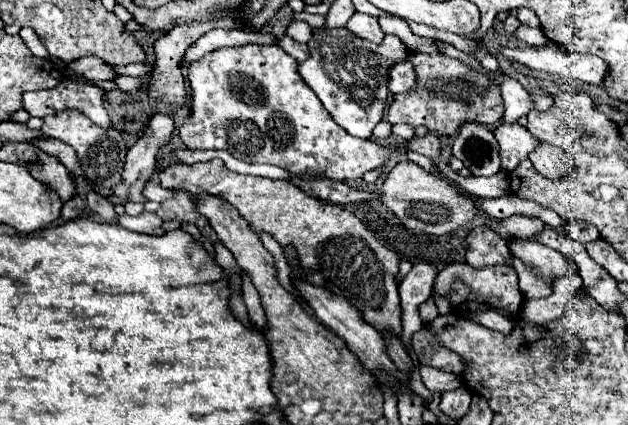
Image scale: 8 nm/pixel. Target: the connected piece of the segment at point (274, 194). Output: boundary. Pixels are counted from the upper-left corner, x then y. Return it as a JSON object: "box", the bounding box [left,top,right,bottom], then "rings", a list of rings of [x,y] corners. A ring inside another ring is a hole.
{"box":[158,158,402,334],"rings":[[[218,158],[208,160],[208,162],[198,162],[192,166],[174,164],[174,166],[168,166],[166,170],[162,170],[158,174],[158,178],[164,188],[178,188],[178,190],[186,190],[192,194],[212,194],[212,196],[220,196],[220,198],[228,200],[250,222],[250,226],[256,232],[262,232],[262,230],[270,232],[280,242],[280,246],[288,246],[288,242],[290,242],[296,248],[300,268],[306,272],[304,278],[308,282],[312,282],[316,286],[324,286],[330,292],[348,298],[360,310],[364,320],[368,320],[368,324],[372,324],[380,332],[384,332],[384,330],[390,330],[392,334],[402,332],[398,284],[394,280],[394,276],[398,274],[400,260],[398,260],[396,252],[388,250],[352,212],[344,210],[342,206],[308,196],[304,190],[300,190],[296,184],[292,184],[288,180],[270,180],[270,178],[244,176],[244,174],[232,172]]]}

